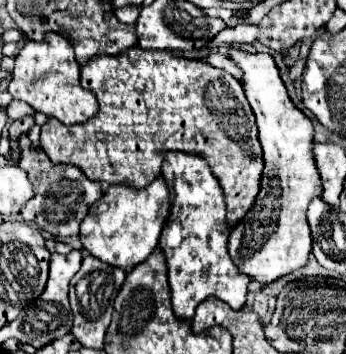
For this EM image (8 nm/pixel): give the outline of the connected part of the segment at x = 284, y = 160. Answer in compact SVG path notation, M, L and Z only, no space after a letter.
M229 48L229 58L237 64L237 68L243 72L241 84L245 90L245 96L253 108L253 114L257 118L259 128L259 142L263 148L263 176L261 176L261 188L259 196L255 198L255 204L249 208L247 216L233 226L229 236L229 252L233 262L243 274L249 274L251 278L259 280L261 284L269 284L285 274L291 274L293 270L307 264L309 252L311 252L311 232L307 224L307 206L313 196L321 194L321 176L315 168L313 158L313 122L291 102L287 88L279 76L279 68L271 54L249 54L239 48Z

